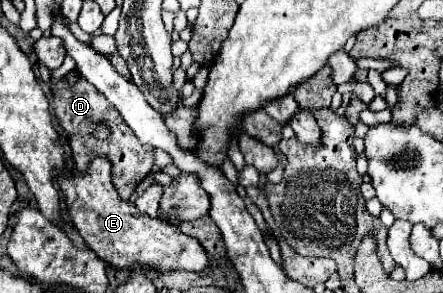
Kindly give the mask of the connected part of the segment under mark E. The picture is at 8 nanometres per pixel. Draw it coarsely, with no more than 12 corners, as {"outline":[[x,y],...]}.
{"outline":[[110,162],[60,176],[66,208],[118,270],[204,272],[196,238],[118,198]]}

